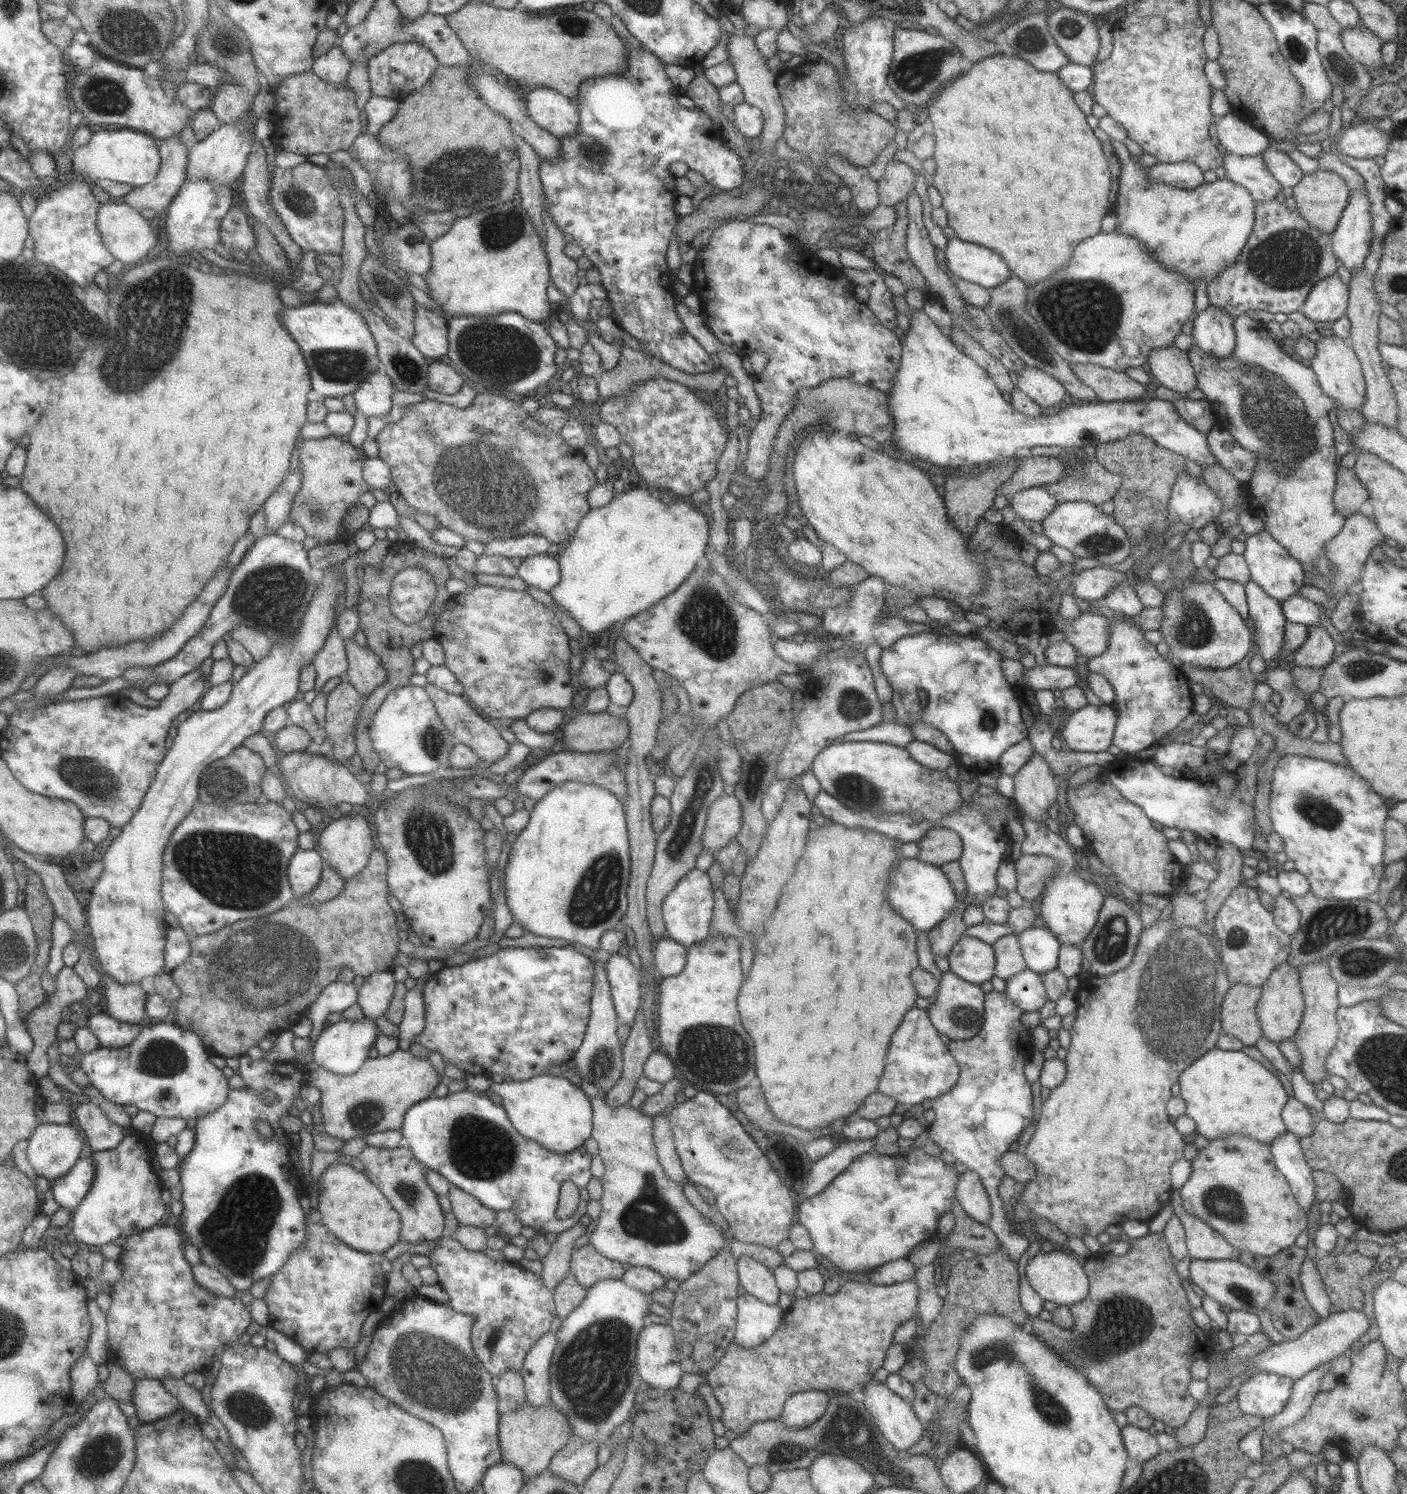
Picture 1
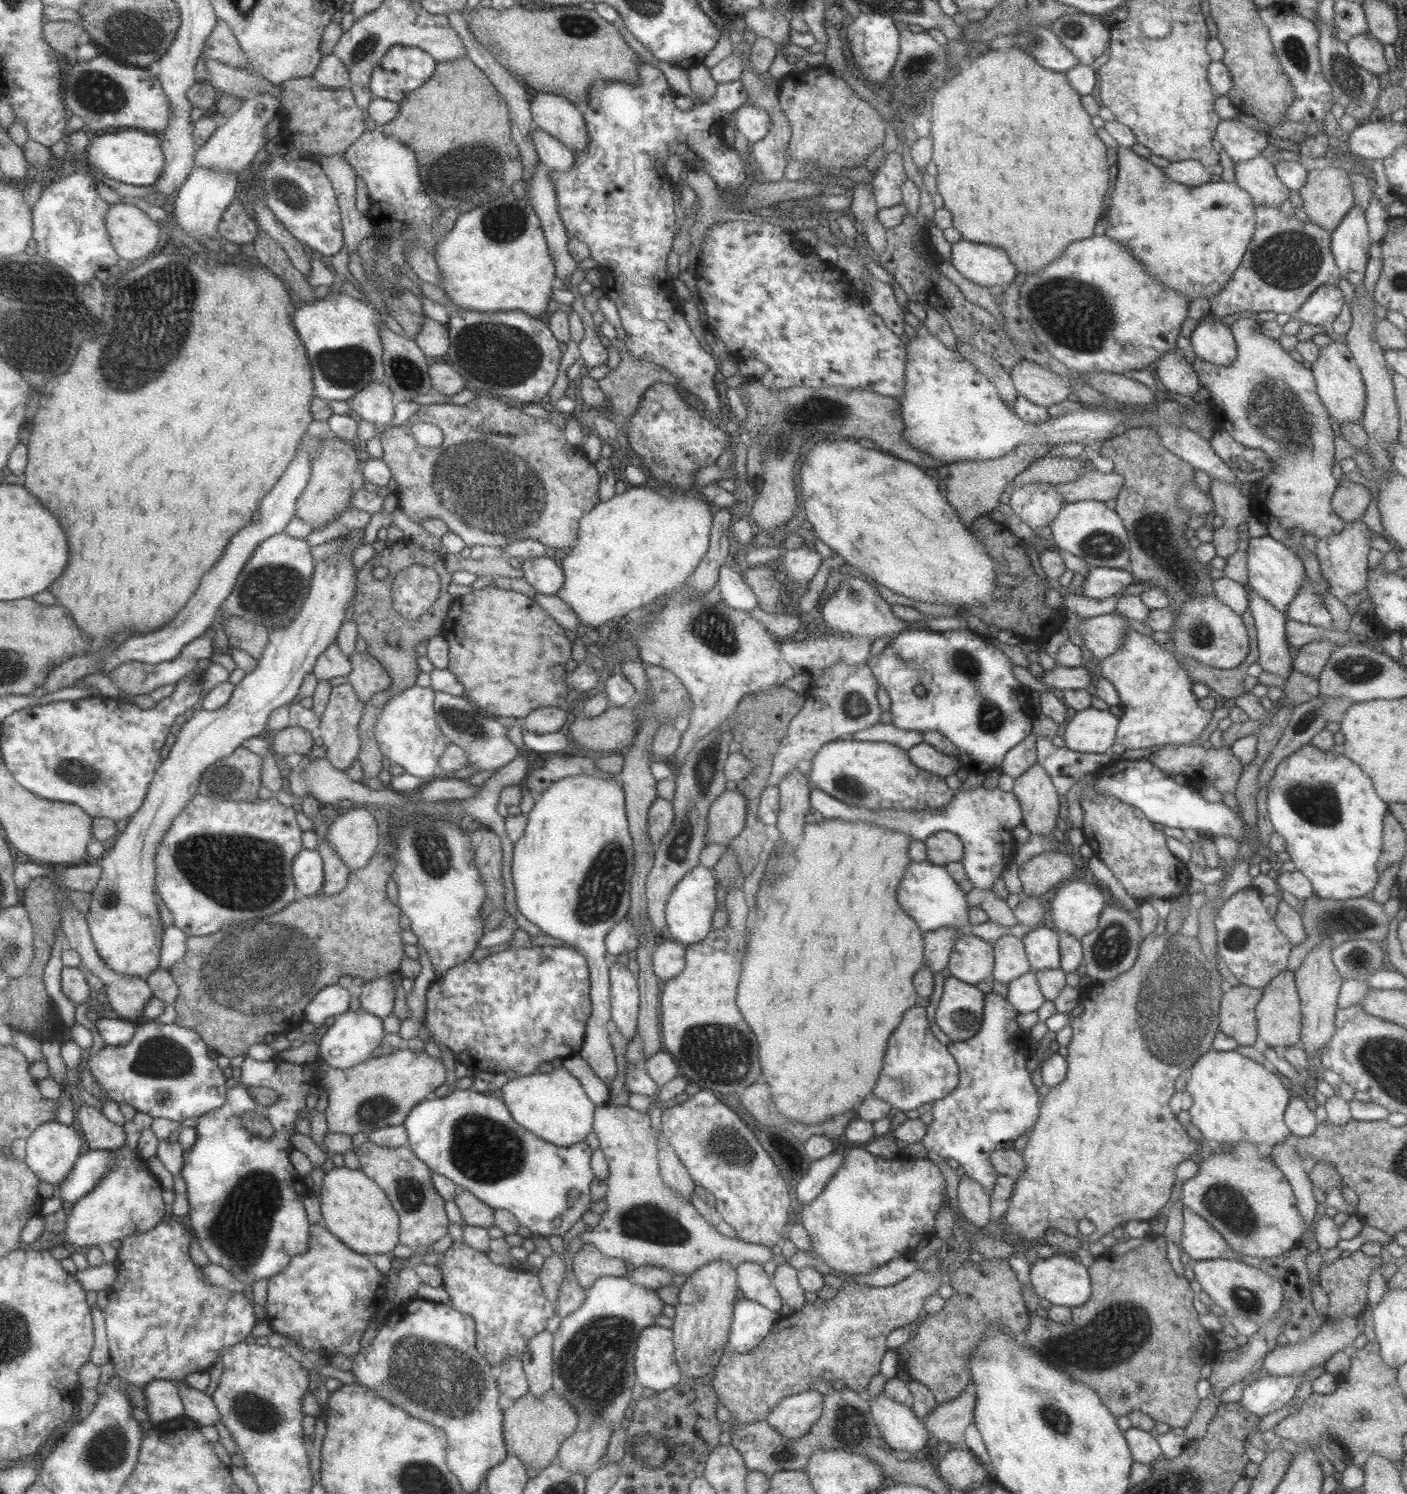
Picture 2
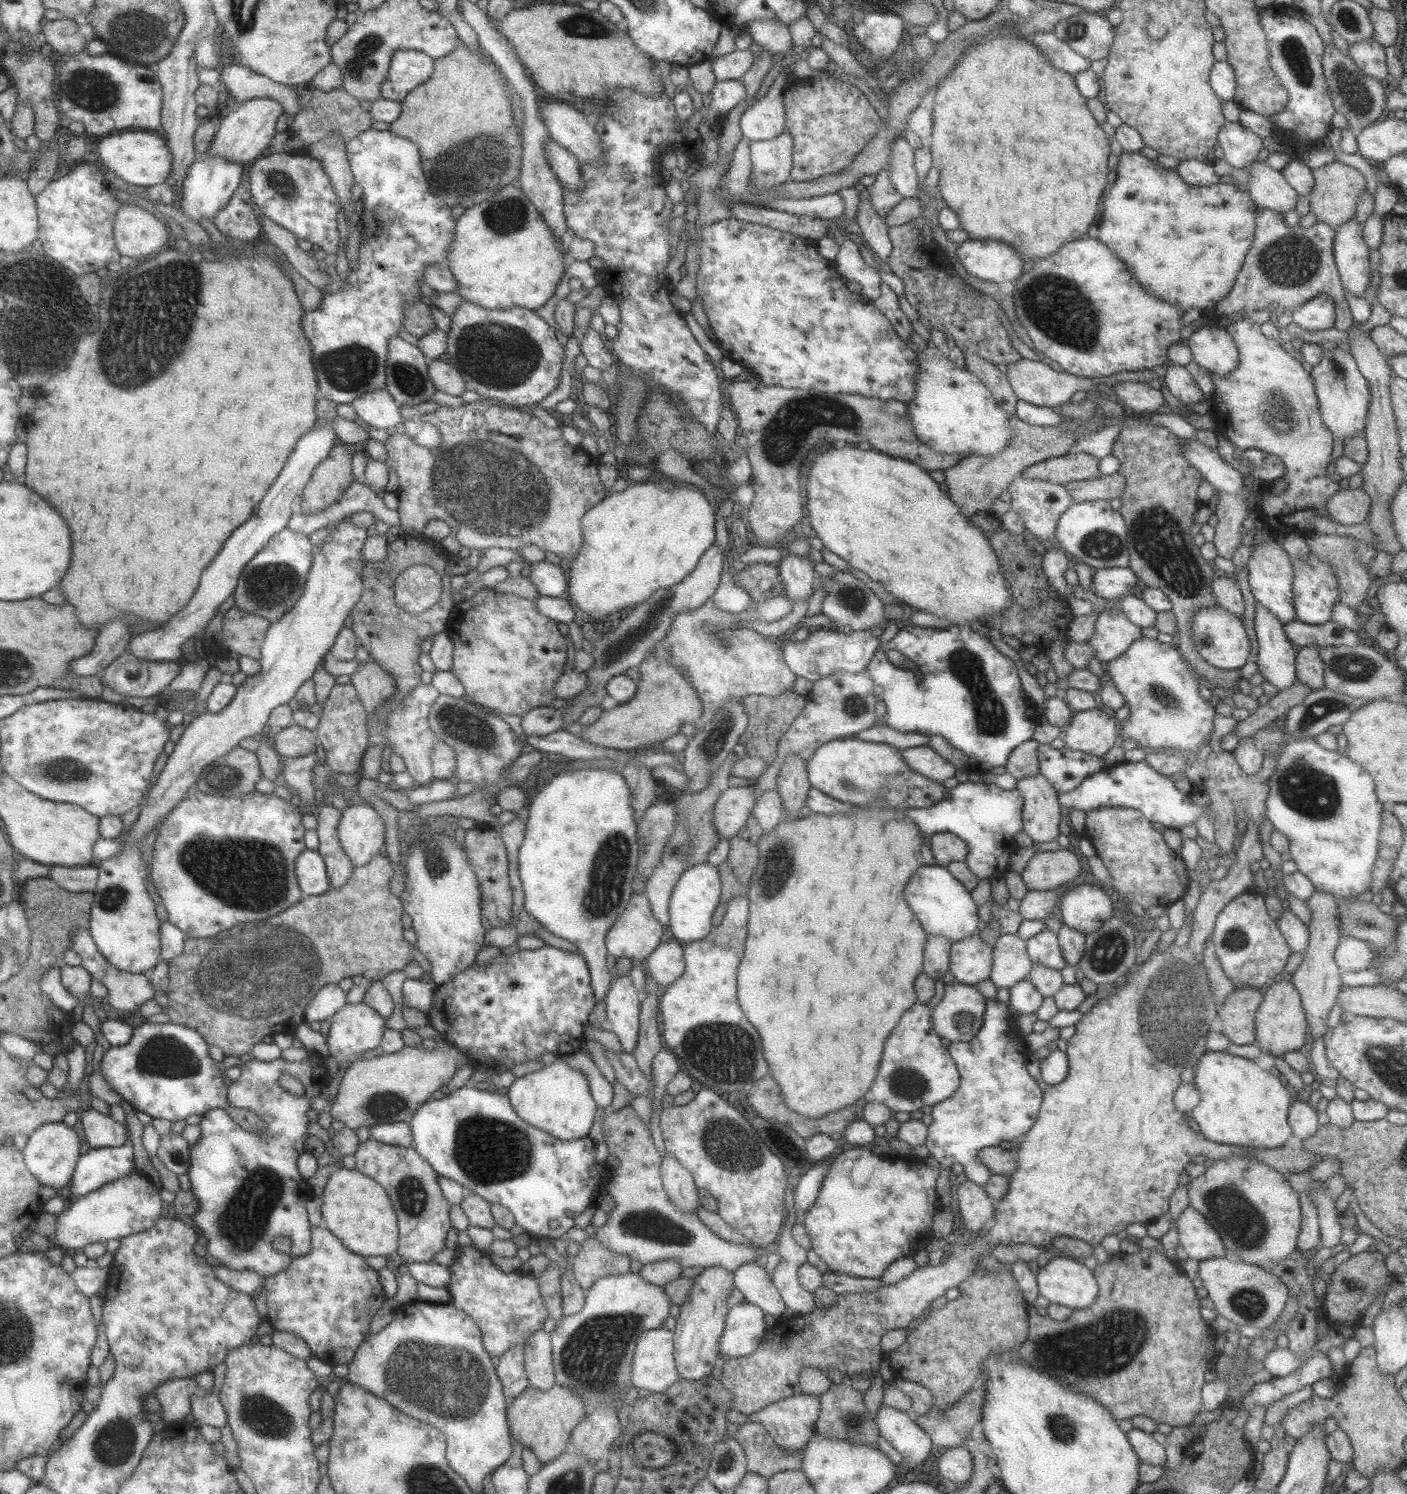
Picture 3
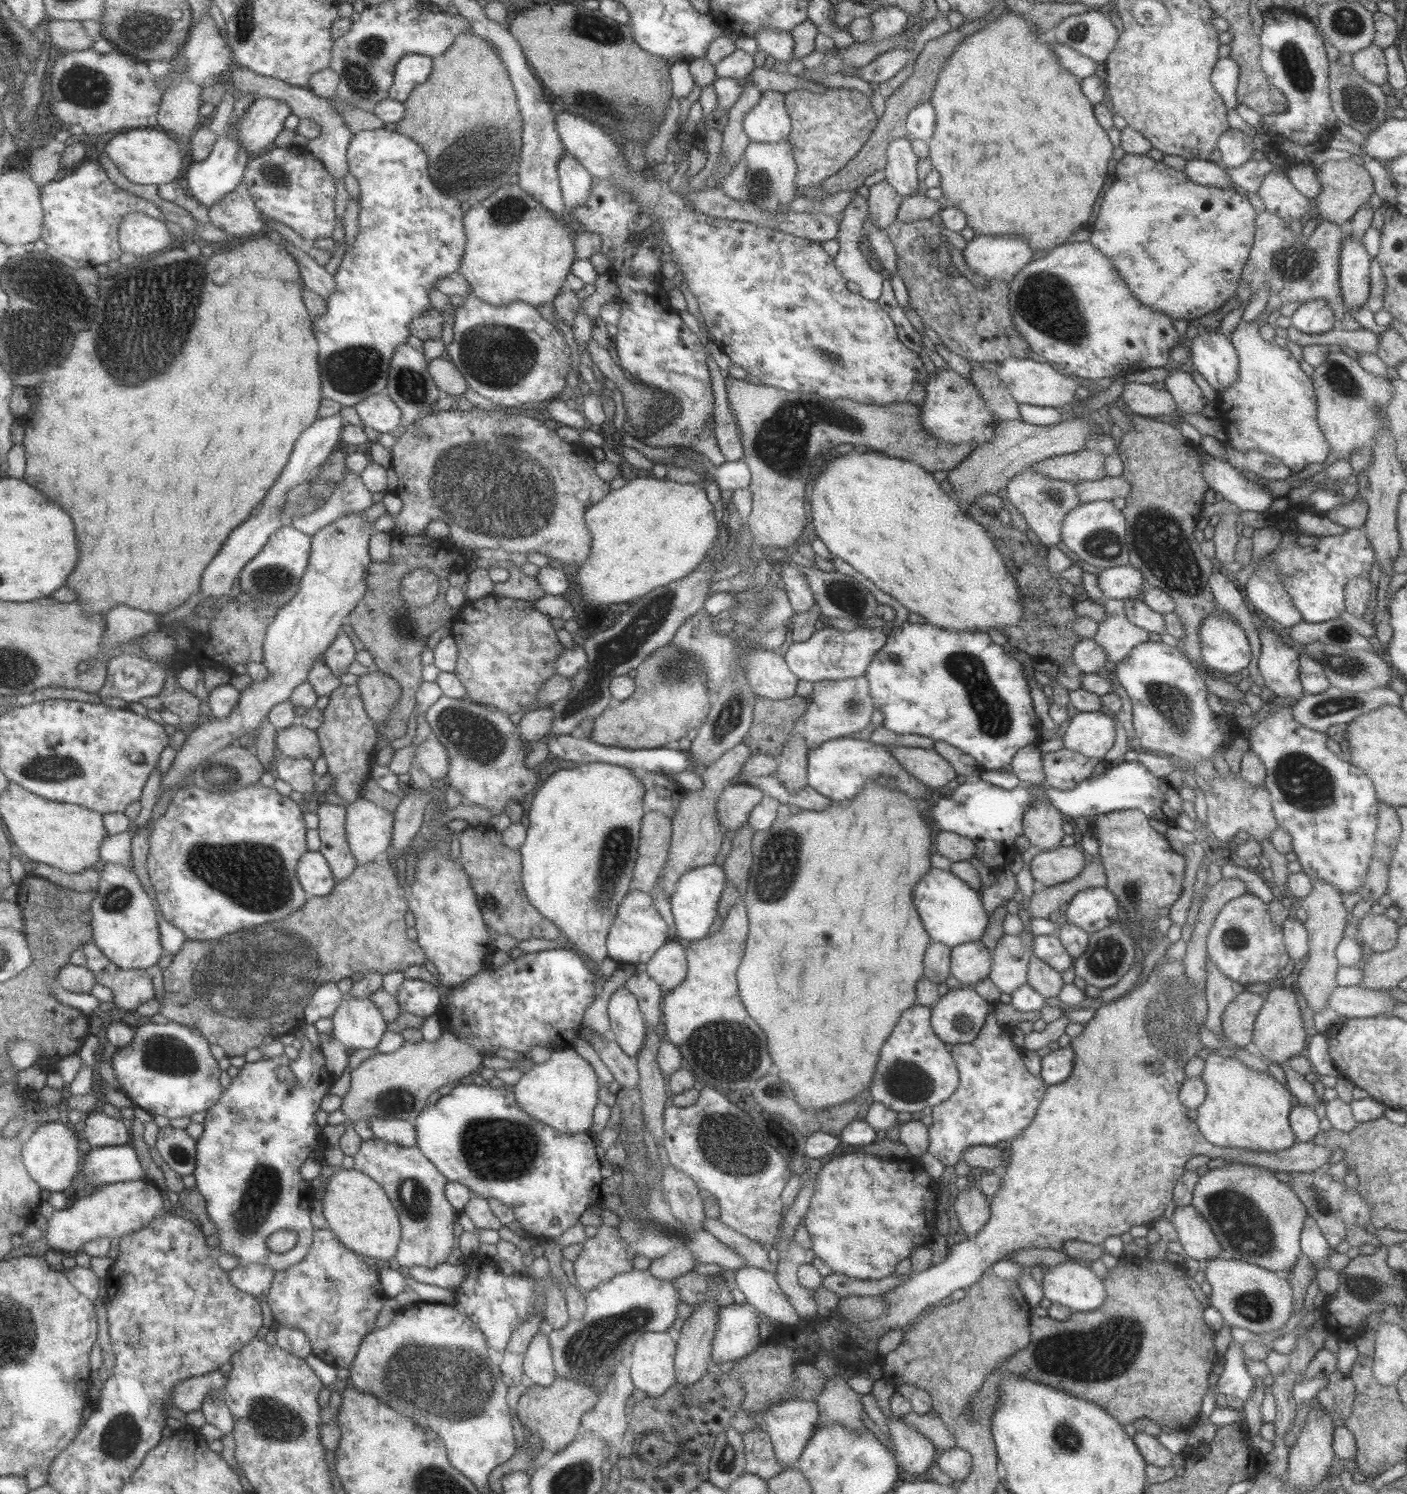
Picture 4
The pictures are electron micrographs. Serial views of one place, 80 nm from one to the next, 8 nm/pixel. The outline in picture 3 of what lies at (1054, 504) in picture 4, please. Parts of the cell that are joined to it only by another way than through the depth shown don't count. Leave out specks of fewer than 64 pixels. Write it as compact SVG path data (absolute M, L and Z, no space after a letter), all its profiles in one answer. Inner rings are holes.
M1016 476L1008 488L1011 494L1011 508L1025 524L1025 528L1048 544L1055 538L1056 525L1060 515L1074 503L1064 484L1054 484L1047 480L1034 480Z

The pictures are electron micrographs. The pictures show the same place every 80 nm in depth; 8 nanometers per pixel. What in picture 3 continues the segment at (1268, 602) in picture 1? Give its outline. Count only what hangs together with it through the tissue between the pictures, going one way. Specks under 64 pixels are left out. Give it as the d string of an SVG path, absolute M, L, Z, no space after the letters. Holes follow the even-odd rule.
M1257 603L1254 630L1259 642L1258 672L1262 673L1278 692L1290 688L1297 679L1297 653L1284 632L1282 622L1270 609Z

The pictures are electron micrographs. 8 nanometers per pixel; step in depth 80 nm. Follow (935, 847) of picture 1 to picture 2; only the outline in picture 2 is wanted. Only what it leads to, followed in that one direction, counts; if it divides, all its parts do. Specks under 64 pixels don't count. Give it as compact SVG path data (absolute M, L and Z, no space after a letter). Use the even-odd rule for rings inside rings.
M947 830L936 831L928 836L926 854L926 860L936 865L947 865L966 859L964 844L957 835Z

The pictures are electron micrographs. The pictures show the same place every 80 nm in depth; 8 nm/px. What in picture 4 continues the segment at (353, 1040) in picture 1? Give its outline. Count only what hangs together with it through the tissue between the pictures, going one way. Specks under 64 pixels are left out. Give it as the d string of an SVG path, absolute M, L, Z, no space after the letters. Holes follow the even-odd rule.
M369 996L362 997L362 999L345 997L331 1019L333 1020L334 1038L338 1038L338 1041L342 1042L346 1051L377 1048L389 1025L380 1009L369 999Z

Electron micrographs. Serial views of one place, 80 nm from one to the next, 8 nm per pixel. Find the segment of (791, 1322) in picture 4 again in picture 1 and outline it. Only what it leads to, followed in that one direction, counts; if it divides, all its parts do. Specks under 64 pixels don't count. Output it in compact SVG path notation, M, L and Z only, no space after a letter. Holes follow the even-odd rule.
M740 1255L737 1258L737 1271L739 1283L746 1289L746 1293L767 1302L778 1303L780 1289L776 1285L774 1273L769 1268L748 1255Z

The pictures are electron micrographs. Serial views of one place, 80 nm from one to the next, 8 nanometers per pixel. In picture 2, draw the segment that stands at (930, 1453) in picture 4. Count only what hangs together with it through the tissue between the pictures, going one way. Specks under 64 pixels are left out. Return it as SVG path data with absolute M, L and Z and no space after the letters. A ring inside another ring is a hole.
M884 1391L868 1401L870 1414L882 1438L892 1449L915 1456L924 1454L931 1436L911 1407L889 1399Z

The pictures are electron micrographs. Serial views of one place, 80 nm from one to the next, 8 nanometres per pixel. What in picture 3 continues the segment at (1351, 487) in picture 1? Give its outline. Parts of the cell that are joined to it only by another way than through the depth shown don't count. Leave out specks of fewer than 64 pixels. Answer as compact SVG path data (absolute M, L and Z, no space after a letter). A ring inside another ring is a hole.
M1345 483L1327 500L1327 511L1332 520L1345 525L1366 522L1371 511L1370 495L1361 487L1350 488Z

